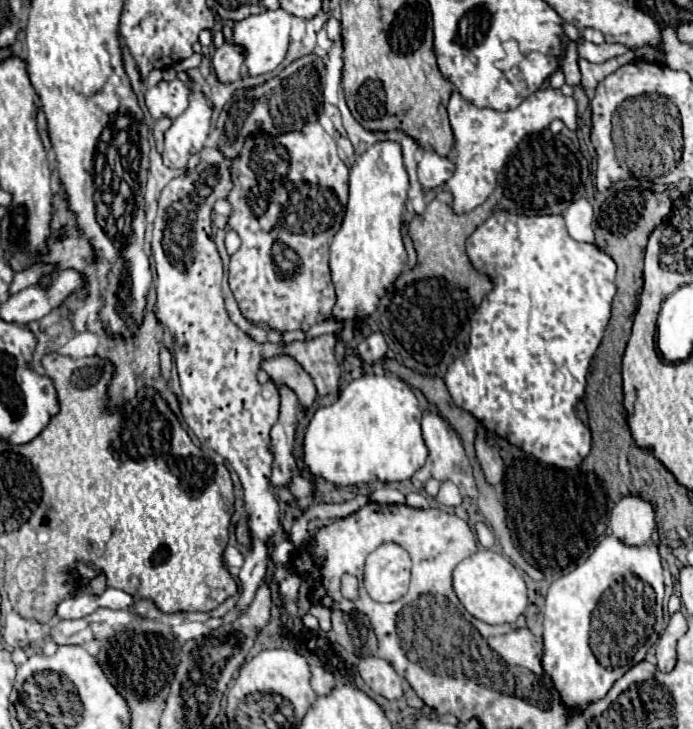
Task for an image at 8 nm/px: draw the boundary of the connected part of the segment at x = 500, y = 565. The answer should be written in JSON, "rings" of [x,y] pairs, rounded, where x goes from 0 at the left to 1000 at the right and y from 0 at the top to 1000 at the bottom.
{"rings":[[[693,753],[690,759],[661,772],[661,778],[652,786],[652,802],[664,827],[672,833],[672,838],[704,857],[742,855],[762,830],[759,800],[753,789],[730,764],[707,753]]]}

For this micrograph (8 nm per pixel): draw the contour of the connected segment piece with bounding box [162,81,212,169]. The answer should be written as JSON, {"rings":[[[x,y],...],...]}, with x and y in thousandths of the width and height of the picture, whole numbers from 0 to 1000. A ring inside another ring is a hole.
{"rings":[[[271,111],[268,117],[277,125],[274,144],[257,163],[251,163],[248,174],[240,180],[240,196],[234,207],[237,226],[248,232],[266,232],[271,218],[280,210],[291,207],[303,180],[306,147],[300,136],[283,122],[277,111]]]}

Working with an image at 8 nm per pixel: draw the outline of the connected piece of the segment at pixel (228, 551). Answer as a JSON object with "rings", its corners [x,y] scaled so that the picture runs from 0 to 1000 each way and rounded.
{"rings":[[[326,750],[323,753],[323,759],[320,759],[320,770],[329,775],[329,778],[349,778],[349,772],[352,772],[352,764],[349,764],[349,759],[343,756],[343,750]]]}

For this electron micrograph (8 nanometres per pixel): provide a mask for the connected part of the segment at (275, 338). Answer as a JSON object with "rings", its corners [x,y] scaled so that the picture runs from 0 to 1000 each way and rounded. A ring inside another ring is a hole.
{"rings":[[[323,374],[323,385],[320,385],[320,405],[323,405],[323,413],[326,413],[326,427],[332,432],[332,438],[352,454],[358,457],[369,471],[398,471],[398,473],[410,473],[407,468],[407,457],[401,454],[392,454],[392,451],[384,451],[384,449],[375,449],[375,446],[367,446],[361,443],[343,424],[341,413],[338,413],[338,405],[329,394],[329,374]]]}

